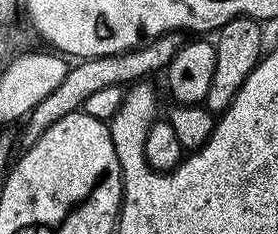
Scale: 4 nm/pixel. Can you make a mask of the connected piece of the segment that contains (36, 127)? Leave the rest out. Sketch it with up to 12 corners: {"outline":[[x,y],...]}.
{"outline":[[179,33],[124,53],[76,60],[22,122],[22,148],[85,99],[162,74]]}

